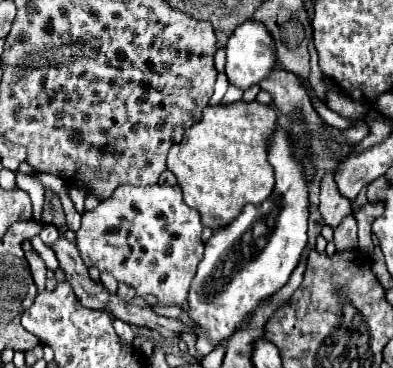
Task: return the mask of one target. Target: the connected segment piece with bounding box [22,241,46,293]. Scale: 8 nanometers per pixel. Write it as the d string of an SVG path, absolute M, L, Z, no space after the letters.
M26 241L22 245L24 253L26 253L26 259L28 259L28 265L30 265L30 273L32 273L32 279L34 279L34 285L38 289L38 293L44 291L44 283L46 283L46 265L44 261L40 259L40 255L32 249L30 241Z

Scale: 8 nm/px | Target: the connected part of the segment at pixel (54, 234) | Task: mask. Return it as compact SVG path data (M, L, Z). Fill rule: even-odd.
M44 225L42 233L40 233L40 239L44 241L46 247L52 247L56 243L56 239L58 239L58 229L54 225Z

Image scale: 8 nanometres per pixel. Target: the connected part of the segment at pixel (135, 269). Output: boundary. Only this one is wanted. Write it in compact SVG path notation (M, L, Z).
M120 185L114 195L104 199L94 211L86 211L82 215L82 227L76 233L76 247L86 267L96 267L98 271L112 273L116 281L134 287L140 297L154 295L158 299L158 305L184 305L192 275L196 273L196 267L204 253L202 223L198 211L192 211L182 201L182 189L178 185Z

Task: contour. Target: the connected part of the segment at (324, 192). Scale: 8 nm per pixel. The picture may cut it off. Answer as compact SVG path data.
M332 171L324 175L320 183L320 213L324 217L324 223L336 229L346 215L352 213L352 207L348 199L344 199L336 191L336 183L332 183Z

